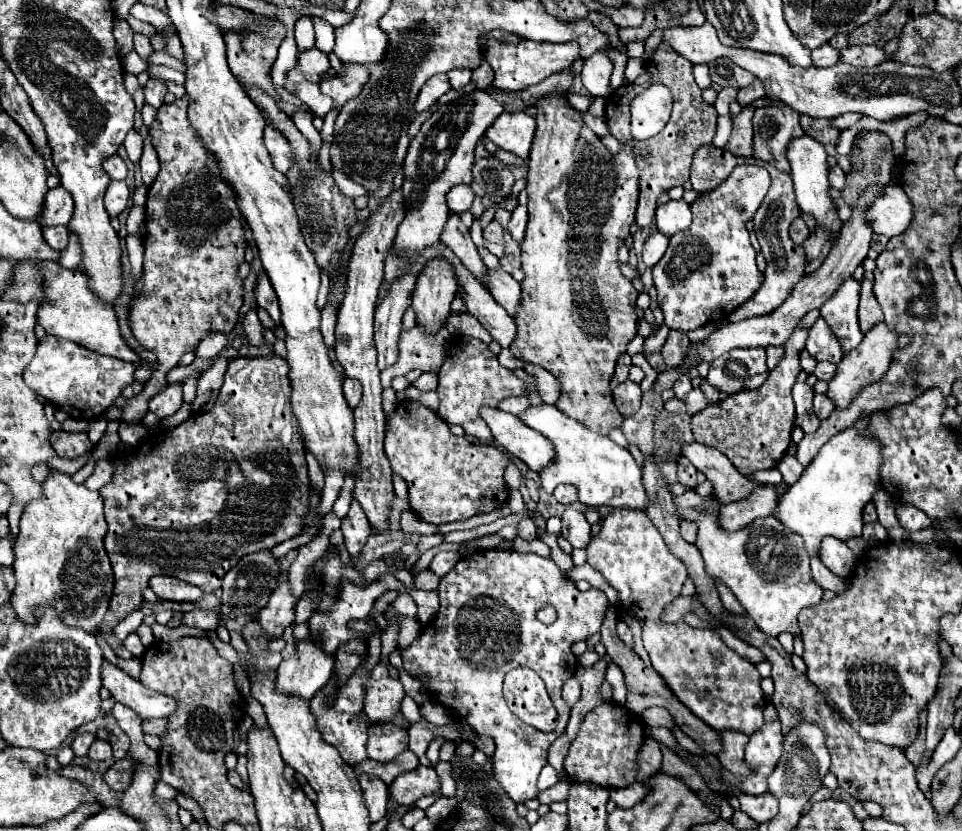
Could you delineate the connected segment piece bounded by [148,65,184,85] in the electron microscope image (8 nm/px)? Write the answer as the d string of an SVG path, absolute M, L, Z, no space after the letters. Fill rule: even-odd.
M150 65L148 67L148 71L152 73L152 75L156 75L156 77L160 77L160 79L170 79L170 81L176 81L176 83L184 83L184 73L180 73L180 71L176 71L176 69L170 69L170 67L166 67L166 65Z

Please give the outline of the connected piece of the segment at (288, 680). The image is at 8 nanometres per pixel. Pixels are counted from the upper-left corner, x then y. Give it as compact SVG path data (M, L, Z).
M312 639L296 643L296 651L296 659L280 663L276 691L310 701L312 695L328 683L334 669L334 661Z

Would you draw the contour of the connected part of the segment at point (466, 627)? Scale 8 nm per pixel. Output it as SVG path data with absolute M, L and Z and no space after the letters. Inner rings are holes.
M486 549L460 559L456 567L440 579L438 595L440 595L440 611L436 619L430 623L430 627L422 629L422 637L418 637L410 647L402 651L404 669L414 677L430 675L434 689L430 693L432 695L436 693L436 701L444 705L452 717L458 717L464 723L468 723L476 733L480 735L484 733L494 739L496 743L496 751L492 755L494 777L500 781L504 791L516 803L536 799L536 795L540 793L536 781L542 767L548 761L548 747L552 745L554 739L558 739L564 733L570 719L570 709L560 697L562 683L570 679L578 669L578 659L574 657L570 647L572 643L588 639L590 635L600 631L608 599L600 589L590 589L582 593L572 579L562 575L552 557L542 557L536 553L520 553L510 549ZM546 605L552 605L558 611L558 619L552 625L544 625L536 617L538 611ZM514 667L530 667L544 679L548 695L558 711L558 725L552 733L536 731L534 727L528 727L516 715L512 715L512 711L508 711L508 705L504 703L502 697L502 679Z

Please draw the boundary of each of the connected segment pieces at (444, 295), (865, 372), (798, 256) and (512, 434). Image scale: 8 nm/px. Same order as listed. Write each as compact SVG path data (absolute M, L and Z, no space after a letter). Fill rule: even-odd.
M432 259L432 263L428 263L428 267L424 267L424 271L420 273L414 295L412 295L412 307L418 317L416 323L422 325L426 333L436 333L438 327L448 319L450 303L456 291L458 291L458 283L456 283L456 275L452 267L444 267L444 259Z
M884 321L882 323L876 323L866 335L864 335L864 341L852 349L846 359L842 359L838 363L838 371L834 375L834 379L828 383L828 397L836 403L836 407L848 407L850 399L854 399L860 389L864 389L866 385L882 379L890 367L890 361L892 361L892 353L896 351L898 347L898 335L896 331L892 331Z
M762 163L762 167L770 173L772 185L766 193L764 203L760 205L760 209L754 215L754 233L760 241L760 251L766 257L768 267L766 267L766 273L764 273L762 287L756 291L756 295L752 299L742 303L728 317L730 322L741 321L748 317L754 317L754 315L772 313L780 303L784 303L784 299L790 295L792 287L804 275L804 249L800 245L796 245L788 235L790 223L800 215L800 207L796 205L796 197L794 197L794 191L792 191L792 177L790 177L788 171L780 171L780 169L772 167L770 163Z
M482 407L480 417L488 423L494 439L506 449L506 453L524 461L532 471L540 473L548 463L552 463L552 459L556 459L552 441L544 439L538 431L528 429L520 417L492 407Z

